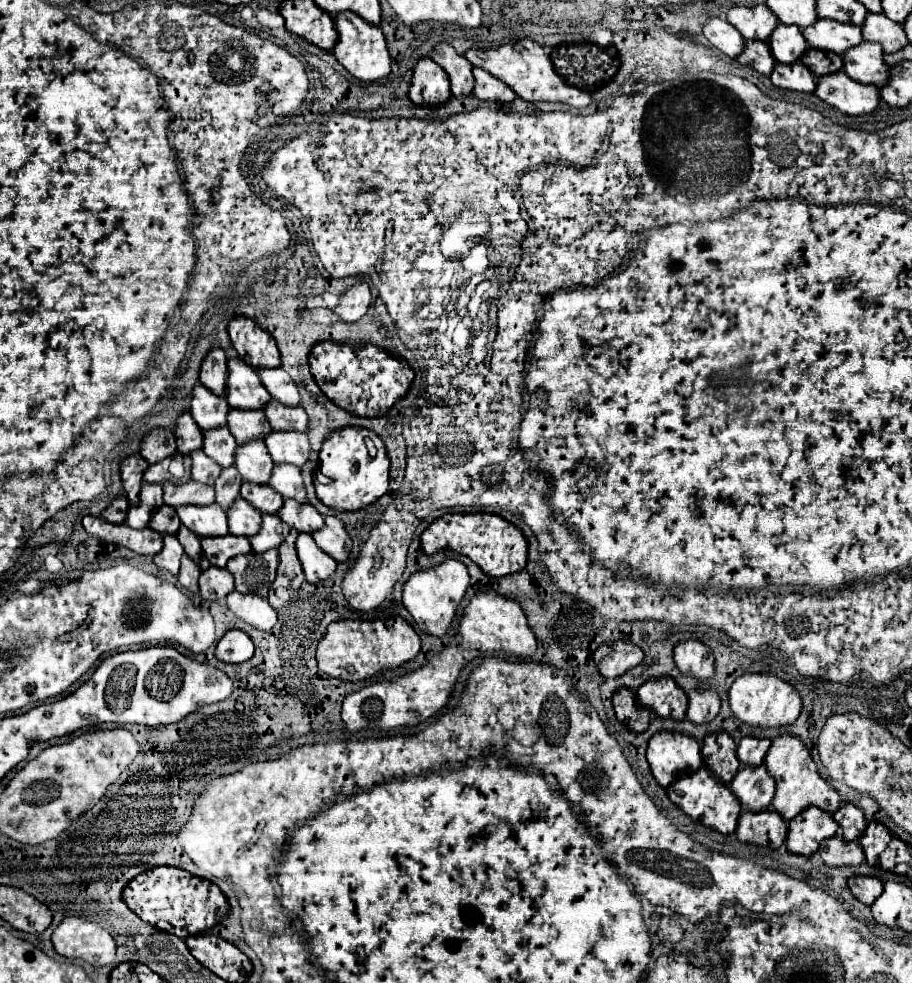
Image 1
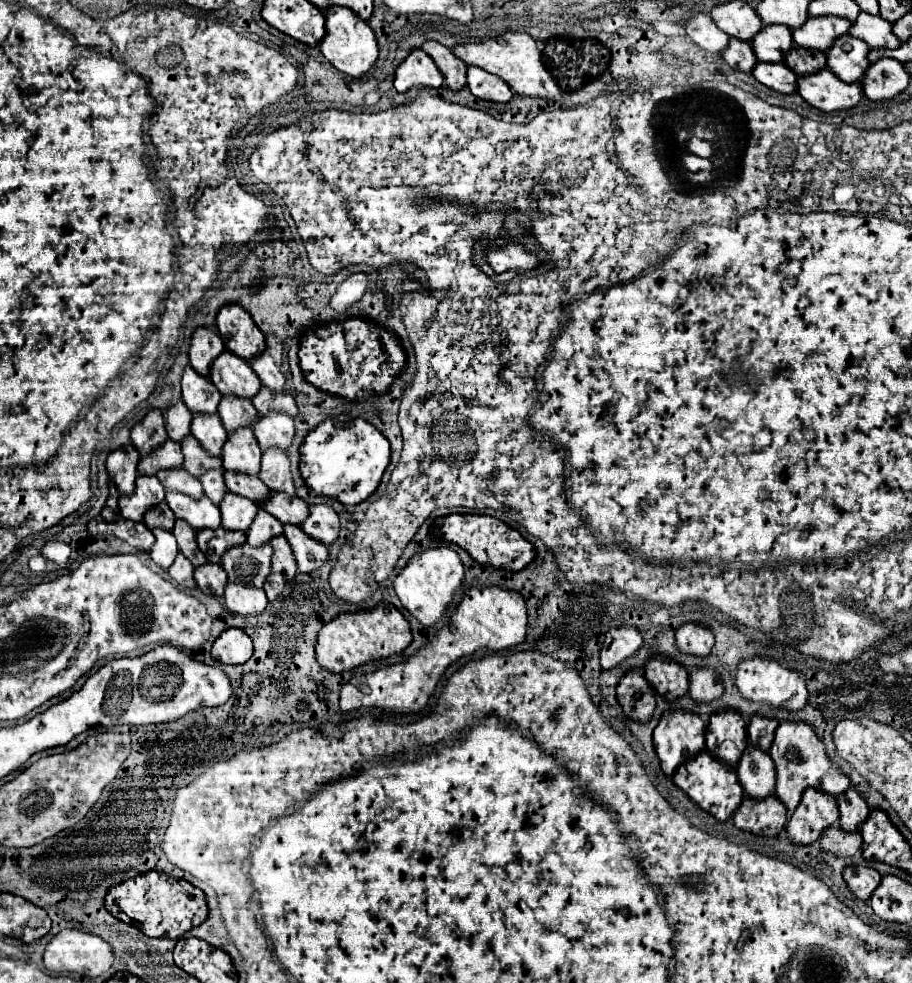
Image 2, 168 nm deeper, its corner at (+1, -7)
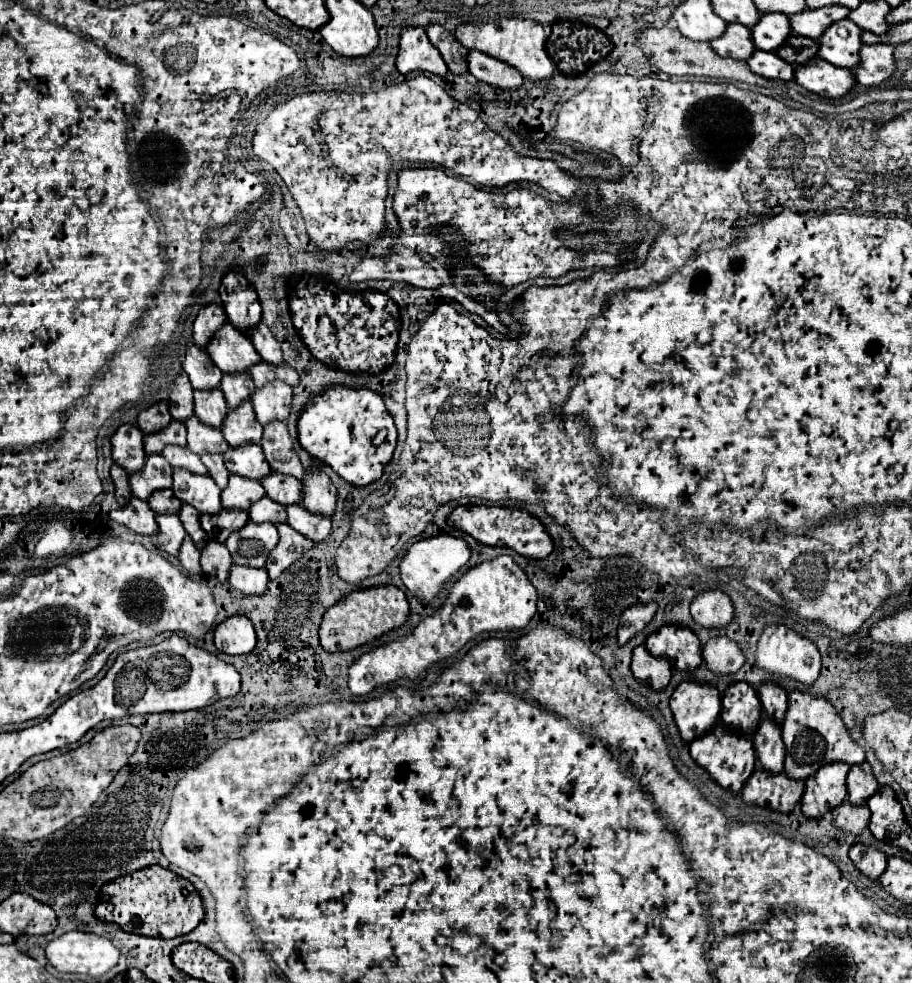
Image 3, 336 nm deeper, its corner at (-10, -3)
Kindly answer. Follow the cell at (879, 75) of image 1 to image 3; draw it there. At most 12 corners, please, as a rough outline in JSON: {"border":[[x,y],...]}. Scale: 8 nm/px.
{"border":[[842,19],[820,37],[818,55],[854,71],[862,29]]}

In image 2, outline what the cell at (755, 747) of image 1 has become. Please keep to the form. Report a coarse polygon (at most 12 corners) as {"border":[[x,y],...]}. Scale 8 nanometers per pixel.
{"border":[[753,715],[747,727],[751,745],[771,747],[777,719]]}

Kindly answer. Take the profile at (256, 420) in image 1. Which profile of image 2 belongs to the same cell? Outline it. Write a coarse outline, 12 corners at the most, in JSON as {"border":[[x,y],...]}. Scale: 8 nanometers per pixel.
{"border":[[223,395],[219,417],[227,433],[249,427],[257,409],[247,397]]}

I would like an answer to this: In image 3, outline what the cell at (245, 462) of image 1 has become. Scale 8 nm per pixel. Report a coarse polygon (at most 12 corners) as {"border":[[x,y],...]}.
{"border":[[250,401],[226,415],[230,447],[262,443],[262,425]]}

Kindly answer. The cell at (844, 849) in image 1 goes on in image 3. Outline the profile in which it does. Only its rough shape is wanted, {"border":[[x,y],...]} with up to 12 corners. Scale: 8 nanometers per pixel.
{"border":[[848,801],[832,811],[838,829],[860,835],[870,823],[866,805]]}

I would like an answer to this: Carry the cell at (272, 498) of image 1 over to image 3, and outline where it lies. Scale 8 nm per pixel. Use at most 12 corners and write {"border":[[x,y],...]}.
{"border":[[242,445],[224,453],[232,475],[262,481],[270,475],[262,447]]}

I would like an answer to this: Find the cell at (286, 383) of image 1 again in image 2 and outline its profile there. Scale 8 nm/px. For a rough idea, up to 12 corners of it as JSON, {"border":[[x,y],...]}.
{"border":[[267,351],[251,359],[265,387],[285,389],[283,375]]}

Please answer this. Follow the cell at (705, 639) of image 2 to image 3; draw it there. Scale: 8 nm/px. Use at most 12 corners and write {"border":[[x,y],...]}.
{"border":[[704,591],[690,613],[706,629],[726,627],[734,607],[726,593]]}

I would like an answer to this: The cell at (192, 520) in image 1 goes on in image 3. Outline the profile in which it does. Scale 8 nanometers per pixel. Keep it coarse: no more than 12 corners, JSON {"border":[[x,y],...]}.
{"border":[[174,469],[174,495],[200,515],[222,511],[212,477]]}

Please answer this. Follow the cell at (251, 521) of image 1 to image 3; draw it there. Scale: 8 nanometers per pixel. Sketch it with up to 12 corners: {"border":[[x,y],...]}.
{"border":[[230,475],[222,507],[248,511],[262,499],[260,481]]}

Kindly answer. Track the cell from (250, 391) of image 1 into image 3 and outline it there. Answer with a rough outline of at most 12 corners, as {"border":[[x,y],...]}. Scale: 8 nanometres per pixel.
{"border":[[230,323],[206,351],[222,373],[262,361],[250,337]]}

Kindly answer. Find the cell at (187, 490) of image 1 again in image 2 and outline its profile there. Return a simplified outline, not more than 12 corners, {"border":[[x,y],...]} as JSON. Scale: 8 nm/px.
{"border":[[183,467],[159,469],[165,489],[203,497],[199,479]]}

